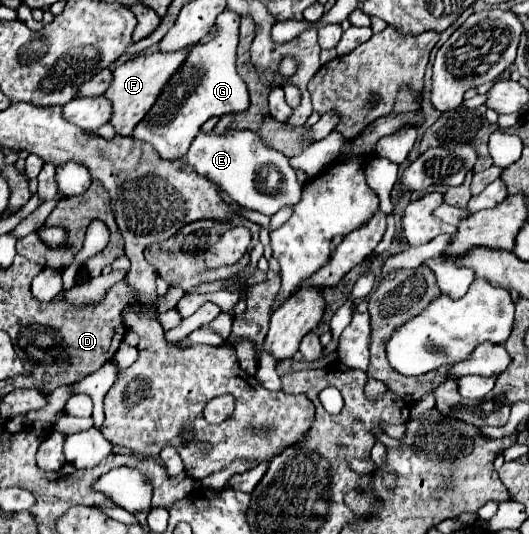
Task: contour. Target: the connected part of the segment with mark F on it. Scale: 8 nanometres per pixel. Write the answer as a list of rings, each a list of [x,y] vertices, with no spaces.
[[[183,48],[177,52],[153,52],[149,56],[137,56],[137,58],[131,58],[129,62],[125,62],[113,70],[113,80],[111,80],[111,84],[103,96],[113,106],[111,124],[113,124],[117,134],[131,136],[133,128],[141,122],[141,118],[147,114],[147,110],[155,104],[165,82],[173,76],[173,72],[187,58],[187,50],[189,48]]]

